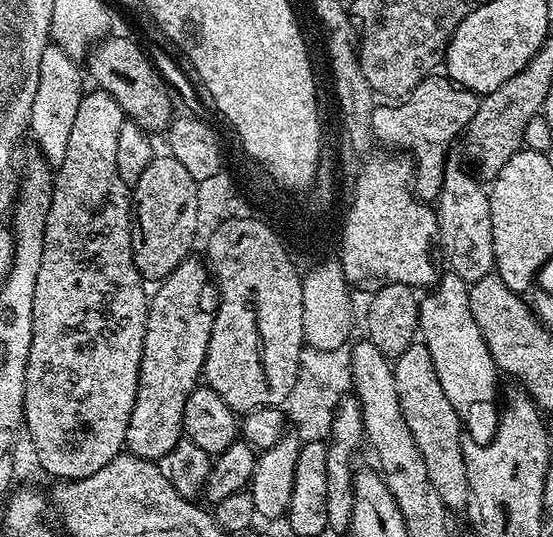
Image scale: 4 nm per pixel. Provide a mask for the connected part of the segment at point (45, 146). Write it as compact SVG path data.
M52 42L48 43L41 56L37 95L34 97L28 125L30 134L33 134L36 144L44 155L41 156L53 168L57 168L64 160L70 129L85 92L85 87L83 87L84 75L78 66L80 65L73 58Z

